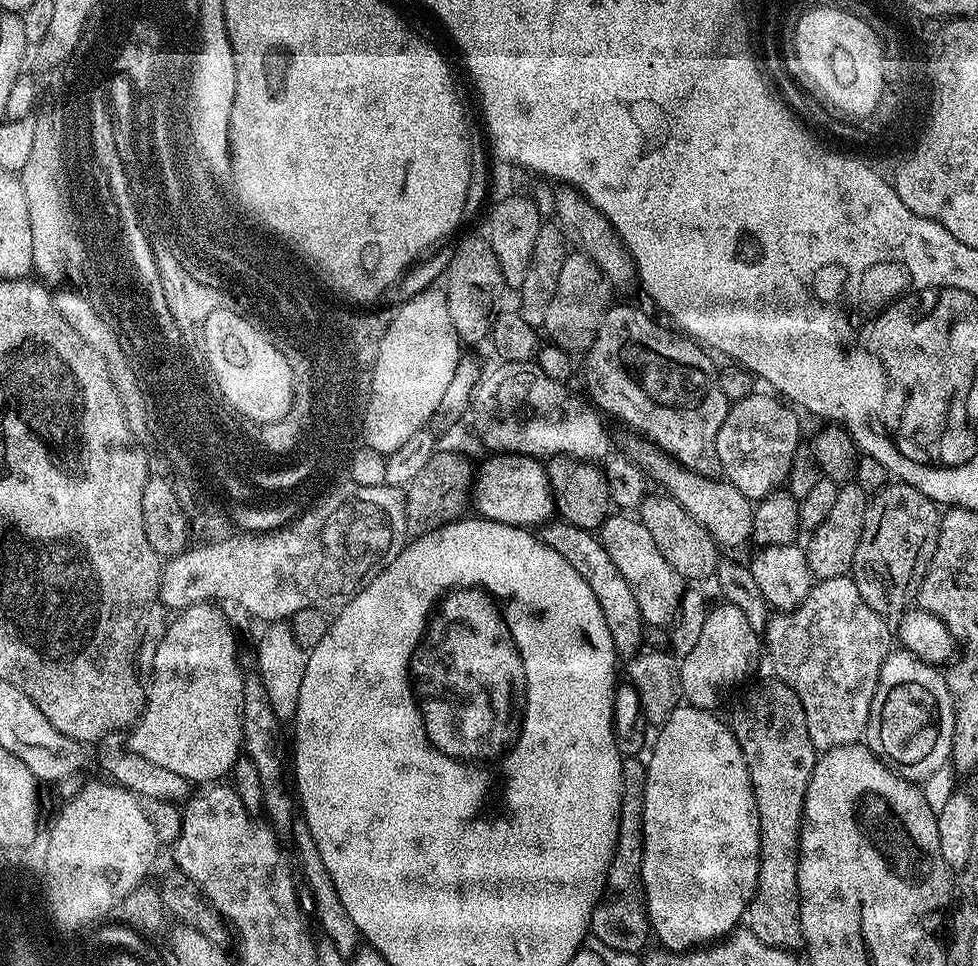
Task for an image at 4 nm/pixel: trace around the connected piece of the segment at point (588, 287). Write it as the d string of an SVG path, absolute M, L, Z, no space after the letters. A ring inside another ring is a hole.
M572 254L565 259L560 275L560 284L554 290L554 298L544 311L543 331L561 348L564 354L570 352L587 353L589 346L598 334L598 326L602 326L602 318L608 313L610 299L608 300L609 281L601 272L601 268L588 256Z

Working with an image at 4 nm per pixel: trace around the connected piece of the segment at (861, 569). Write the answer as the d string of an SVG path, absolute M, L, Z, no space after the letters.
M888 482L877 496L873 495L869 499L862 538L858 538L858 550L854 550L851 580L856 584L863 607L868 607L872 611L869 613L880 618L891 618L892 615L895 617L903 613L919 597L926 570L934 558L934 550L938 550L942 508L939 508L940 504L931 495L928 497L922 489L915 488L914 485L912 482Z

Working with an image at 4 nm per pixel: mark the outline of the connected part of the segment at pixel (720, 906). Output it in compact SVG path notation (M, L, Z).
M688 702L681 703L680 707L674 710L674 714L670 714L670 718L666 718L664 724L659 725L656 736L656 745L652 748L652 757L647 757L646 767L648 769L648 777L646 778L646 794L644 795L644 857L642 858L642 882L644 883L644 893L646 894L646 902L648 903L648 923L650 925L650 932L653 937L656 936L661 940L661 945L664 946L707 946L725 936L729 932L736 931L738 925L743 921L744 911L750 902L750 898L756 889L758 882L758 870L760 869L760 819L758 818L758 806L754 798L754 790L750 782L750 774L746 766L746 758L742 754L742 750L738 746L738 742L734 738L734 734L729 730L728 725L721 719L719 715L711 716L704 708L691 708Z

